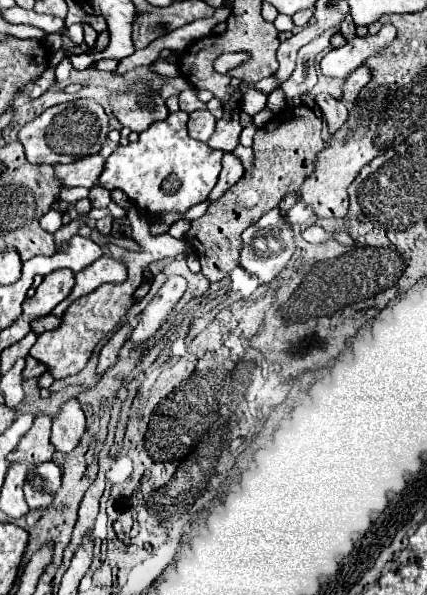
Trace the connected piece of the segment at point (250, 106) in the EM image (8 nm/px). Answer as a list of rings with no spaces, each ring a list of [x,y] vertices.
[[[247,90],[241,98],[241,110],[247,112],[249,116],[255,116],[257,112],[261,112],[267,104],[267,94],[261,94],[257,90]]]

